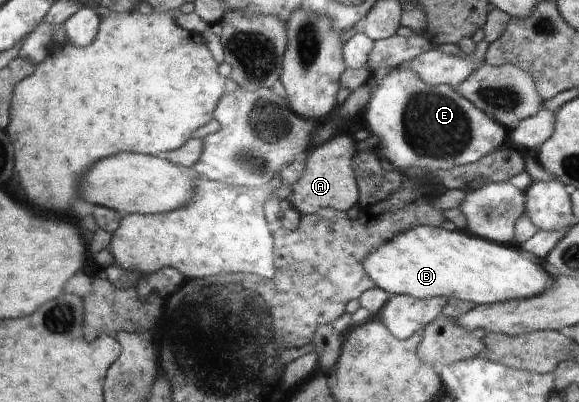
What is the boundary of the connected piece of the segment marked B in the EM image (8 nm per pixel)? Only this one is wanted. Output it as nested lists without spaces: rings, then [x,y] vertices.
[[[424,225],[396,235],[396,239],[386,245],[382,243],[364,259],[364,268],[377,287],[390,297],[454,297],[474,306],[534,297],[553,286],[552,277],[540,271],[542,267],[538,263],[532,263],[532,259],[512,247],[496,245],[460,231]]]

